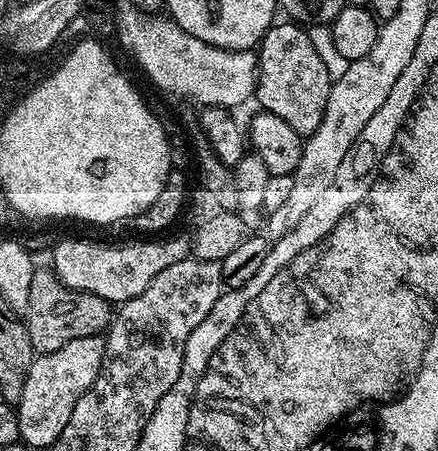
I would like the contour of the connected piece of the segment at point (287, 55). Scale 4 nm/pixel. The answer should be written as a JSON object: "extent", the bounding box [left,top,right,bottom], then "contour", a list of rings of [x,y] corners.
{"extent":[254,22,333,137],"contour":[[[283,22],[269,27],[258,44],[254,99],[263,110],[274,113],[274,117],[282,117],[290,129],[307,137],[316,132],[322,113],[326,113],[326,97],[330,97],[333,78],[326,65],[322,65],[322,57],[318,57],[318,49],[314,49],[307,30],[295,22]]]}

